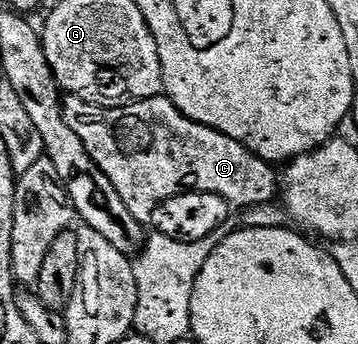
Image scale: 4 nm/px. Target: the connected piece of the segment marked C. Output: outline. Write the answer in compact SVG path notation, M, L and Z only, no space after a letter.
M68 95L64 99L64 116L69 128L81 138L88 154L94 158L95 164L113 182L129 212L142 224L150 223L155 208L161 203L187 192L221 195L238 209L261 206L280 197L283 180L274 165L254 155L228 135L193 122L166 95L118 106L86 103L79 96Z

